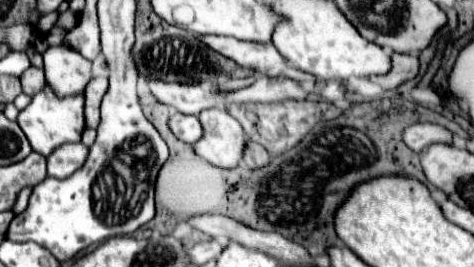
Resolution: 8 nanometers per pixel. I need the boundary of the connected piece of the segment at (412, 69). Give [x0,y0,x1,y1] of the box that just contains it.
[368,54,418,90]

